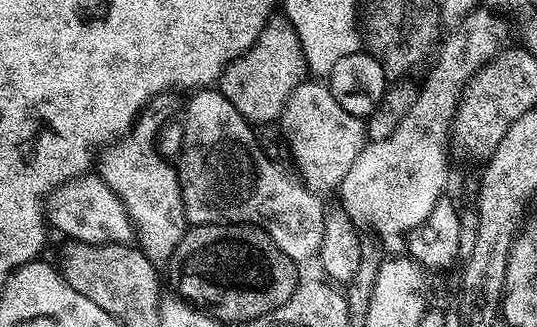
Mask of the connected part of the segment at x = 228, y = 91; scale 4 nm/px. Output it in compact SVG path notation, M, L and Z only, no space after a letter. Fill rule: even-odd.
M281 16L271 18L263 28L263 32L256 38L255 44L245 54L237 58L232 66L225 69L219 80L219 88L225 98L231 100L232 106L240 112L245 120L251 124L274 123L282 112L291 92L297 85L300 85L304 71L304 58L301 52L301 45L298 42L297 33L291 28L288 21ZM235 71L245 82L236 82Z

